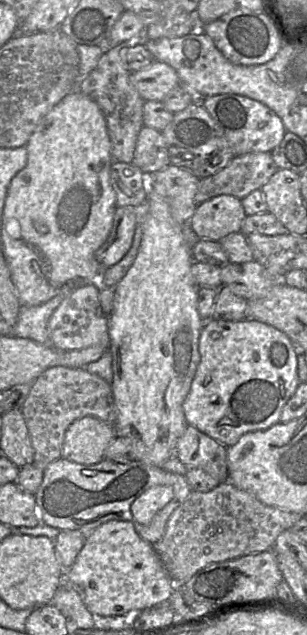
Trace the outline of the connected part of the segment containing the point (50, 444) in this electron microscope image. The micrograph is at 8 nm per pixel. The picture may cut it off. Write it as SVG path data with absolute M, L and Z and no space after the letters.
M55 366L42 373L31 384L21 411L34 449L33 464L42 470L61 458L65 432L72 422L85 416L92 416L114 424L117 417L111 384L98 375L89 373L85 368L66 366Z

